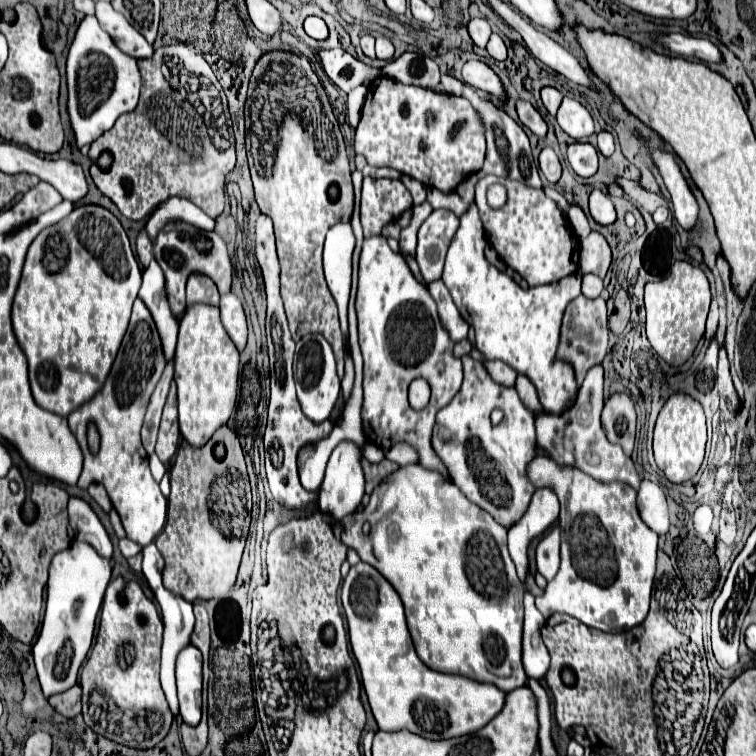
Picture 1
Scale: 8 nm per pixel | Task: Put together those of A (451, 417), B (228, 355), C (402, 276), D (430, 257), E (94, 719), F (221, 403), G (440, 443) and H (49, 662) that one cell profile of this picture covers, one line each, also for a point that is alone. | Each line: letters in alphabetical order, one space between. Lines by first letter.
A G
B F
C
D
E
H

